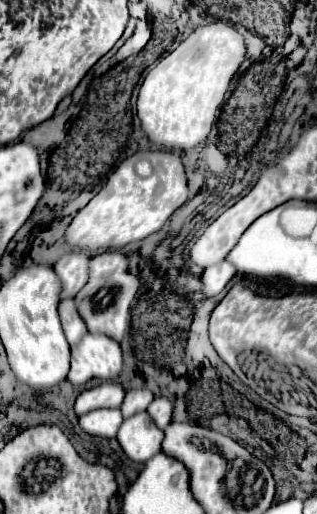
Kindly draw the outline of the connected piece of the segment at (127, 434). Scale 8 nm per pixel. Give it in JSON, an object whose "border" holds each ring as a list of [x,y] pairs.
{"border":[[[137,413],[123,421],[117,441],[131,461],[145,463],[161,451],[163,431],[155,427],[147,413]]]}

